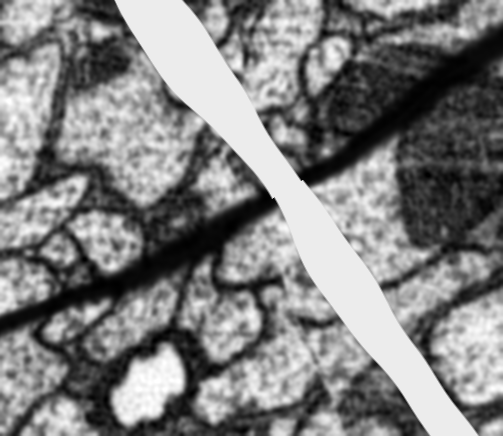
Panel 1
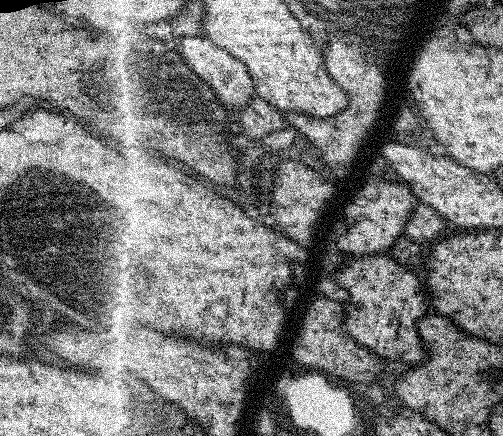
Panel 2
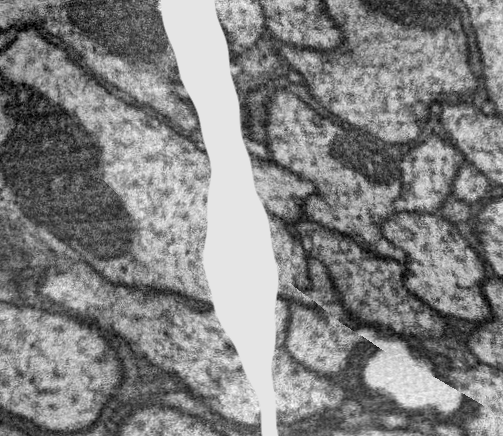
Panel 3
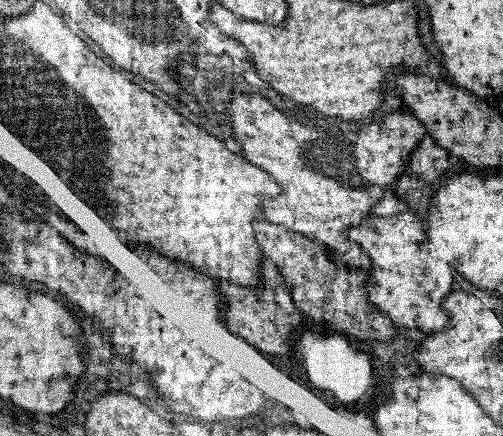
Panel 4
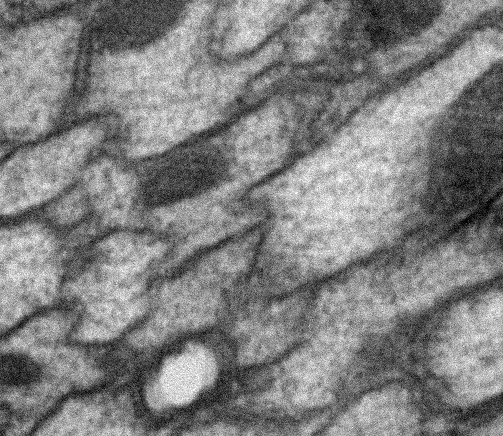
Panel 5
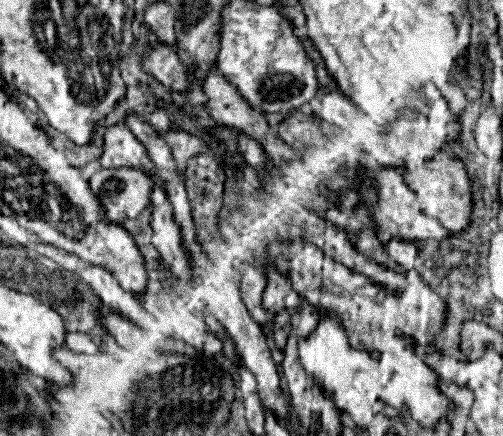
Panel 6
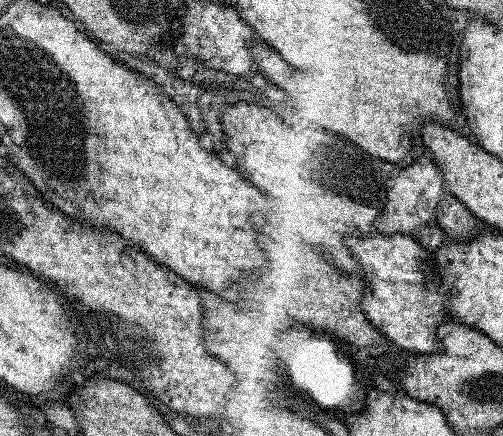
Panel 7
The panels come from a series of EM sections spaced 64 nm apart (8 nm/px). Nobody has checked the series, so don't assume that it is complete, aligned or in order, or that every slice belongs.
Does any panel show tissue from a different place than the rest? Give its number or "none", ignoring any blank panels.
6

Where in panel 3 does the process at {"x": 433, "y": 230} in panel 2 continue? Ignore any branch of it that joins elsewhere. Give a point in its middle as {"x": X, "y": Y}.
{"x": 470, "y": 187}

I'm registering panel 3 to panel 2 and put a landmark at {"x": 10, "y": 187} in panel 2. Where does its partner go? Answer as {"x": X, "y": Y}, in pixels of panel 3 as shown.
{"x": 25, "y": 137}

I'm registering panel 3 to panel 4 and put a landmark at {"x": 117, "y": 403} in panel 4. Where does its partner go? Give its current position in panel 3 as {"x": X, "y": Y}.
{"x": 140, "y": 412}

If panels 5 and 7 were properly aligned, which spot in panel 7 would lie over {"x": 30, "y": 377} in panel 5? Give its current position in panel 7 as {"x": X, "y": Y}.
{"x": 479, "y": 394}

